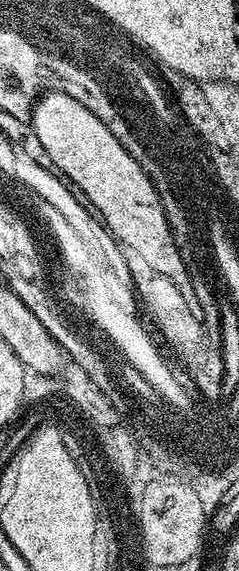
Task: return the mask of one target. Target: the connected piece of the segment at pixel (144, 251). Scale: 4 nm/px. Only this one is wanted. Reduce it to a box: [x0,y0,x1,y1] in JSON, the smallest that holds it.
[30,91,199,305]

